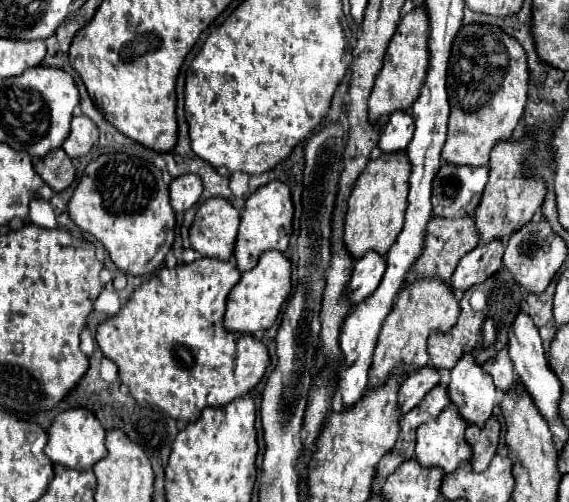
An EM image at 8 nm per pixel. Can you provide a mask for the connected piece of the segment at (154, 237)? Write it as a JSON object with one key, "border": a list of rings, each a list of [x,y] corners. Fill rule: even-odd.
{"border":[[[102,154],[96,160],[92,160],[86,166],[84,176],[80,178],[70,198],[68,214],[80,230],[94,234],[104,244],[112,262],[122,272],[132,276],[154,274],[160,266],[164,266],[164,258],[172,250],[174,236],[176,236],[174,234],[176,216],[170,206],[168,184],[162,180],[162,172],[150,160],[130,156],[130,154]]]}

